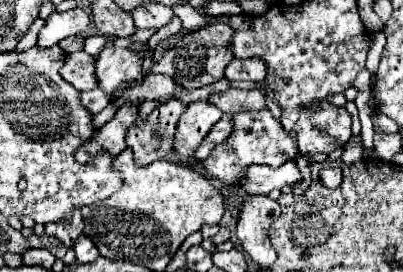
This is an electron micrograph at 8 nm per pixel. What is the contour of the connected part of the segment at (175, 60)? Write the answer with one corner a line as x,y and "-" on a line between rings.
224,20
194,32
186,32
170,50
162,54
162,58
152,66
152,72
170,76
176,84
180,84
186,90
204,88
212,82
218,82
220,78
224,78
226,66
234,60
234,54
230,52
232,36
234,32
230,32
230,26

